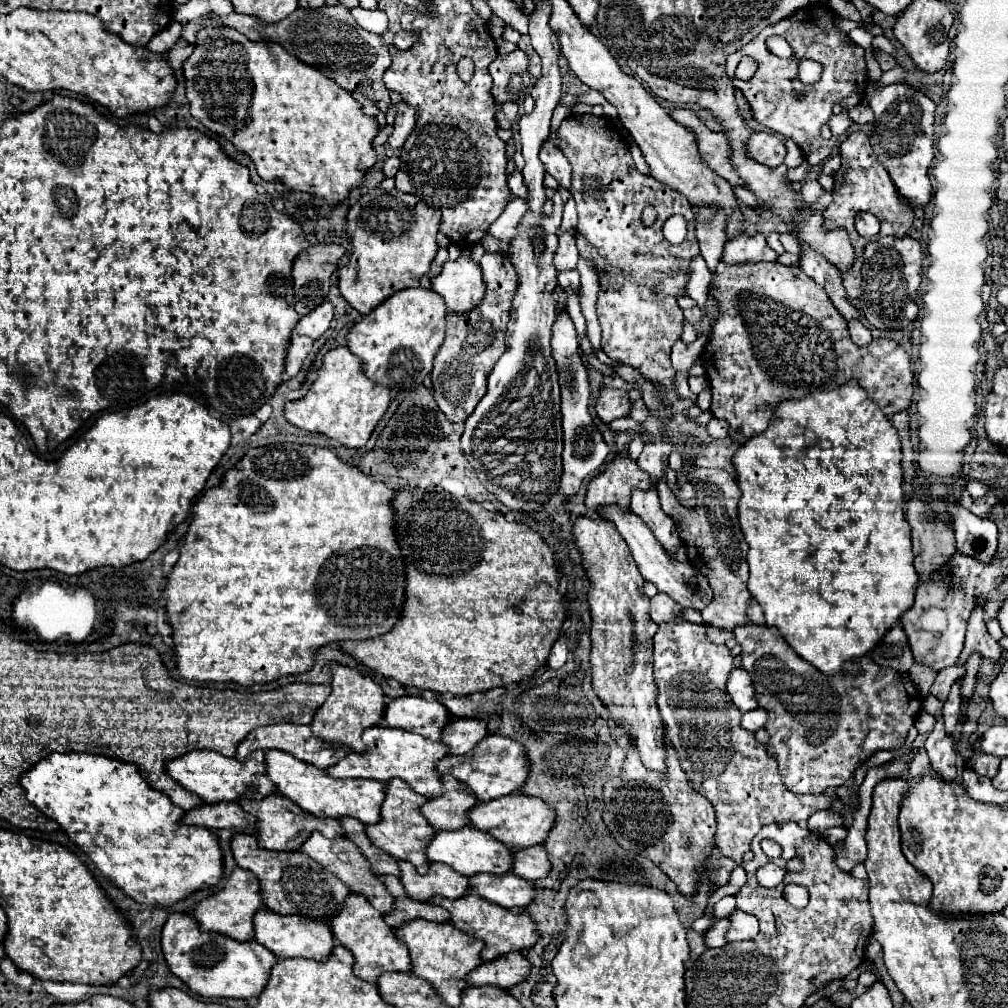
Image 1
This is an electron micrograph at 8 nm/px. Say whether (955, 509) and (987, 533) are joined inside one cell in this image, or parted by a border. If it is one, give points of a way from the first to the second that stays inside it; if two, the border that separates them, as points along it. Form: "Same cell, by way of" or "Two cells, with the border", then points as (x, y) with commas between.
Same cell, by way of (972, 525)

